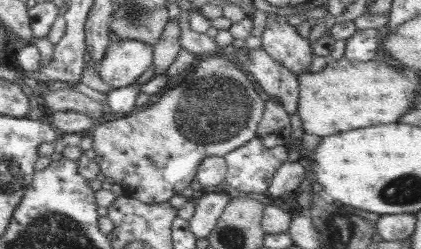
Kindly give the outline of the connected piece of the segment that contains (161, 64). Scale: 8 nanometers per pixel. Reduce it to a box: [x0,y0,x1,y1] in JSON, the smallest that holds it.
[147,19,182,76]

